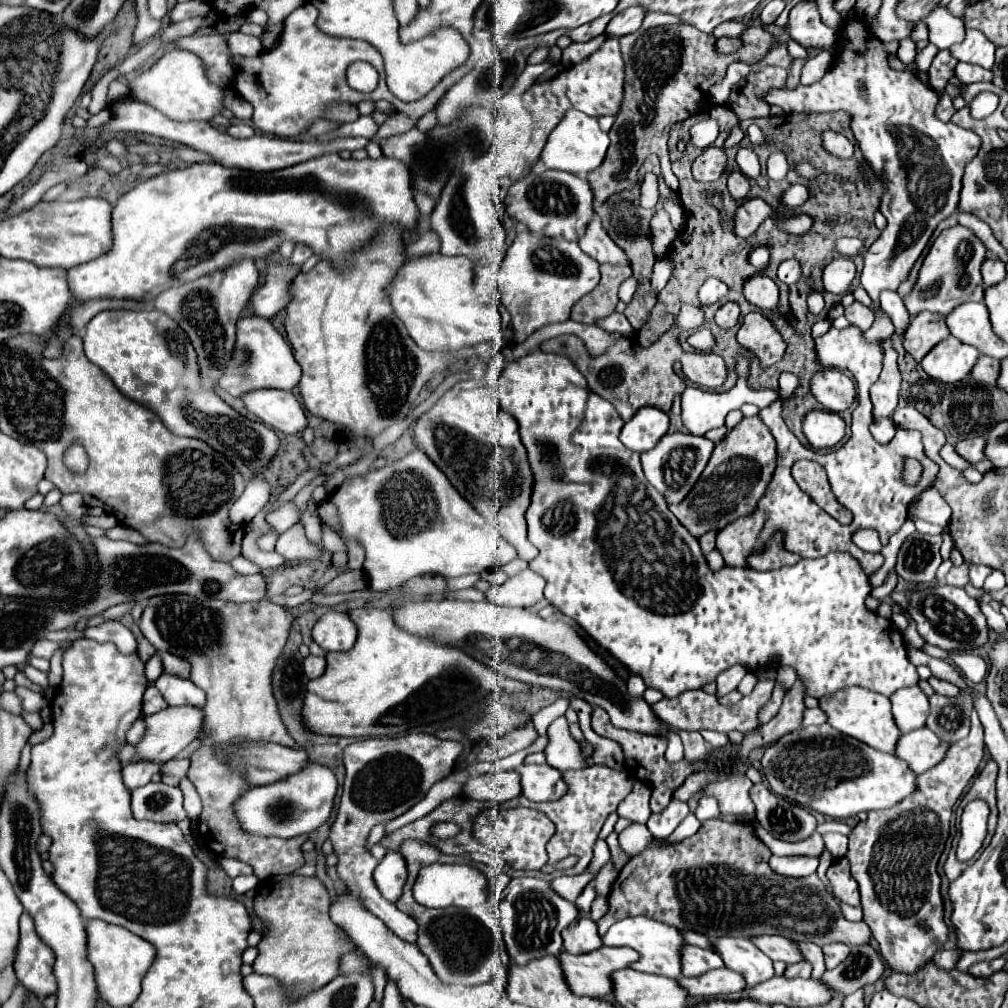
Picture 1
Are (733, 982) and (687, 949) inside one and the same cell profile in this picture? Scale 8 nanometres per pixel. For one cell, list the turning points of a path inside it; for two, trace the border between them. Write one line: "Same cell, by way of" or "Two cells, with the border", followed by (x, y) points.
Two cells, with the border (681, 975), (687, 977), (702, 976), (702, 974), (706, 974), (706, 972), (711, 972), (712, 970), (717, 970), (725, 967)

